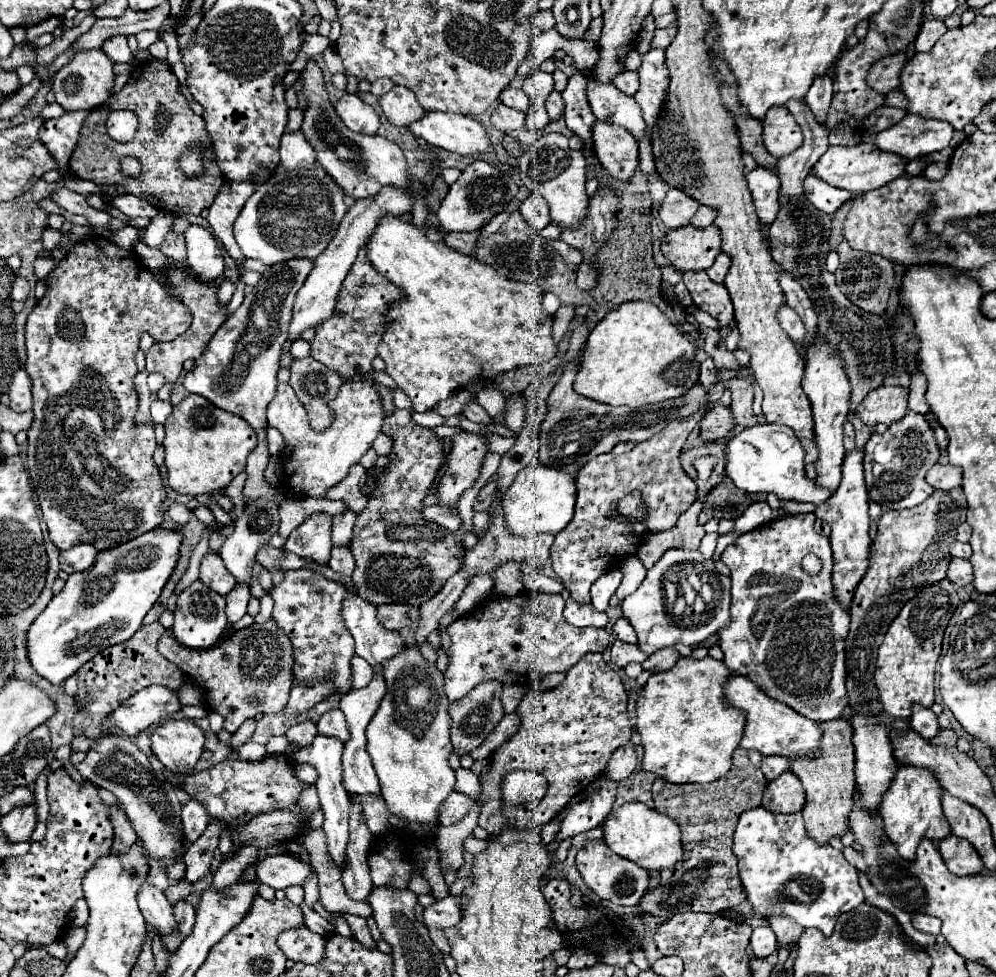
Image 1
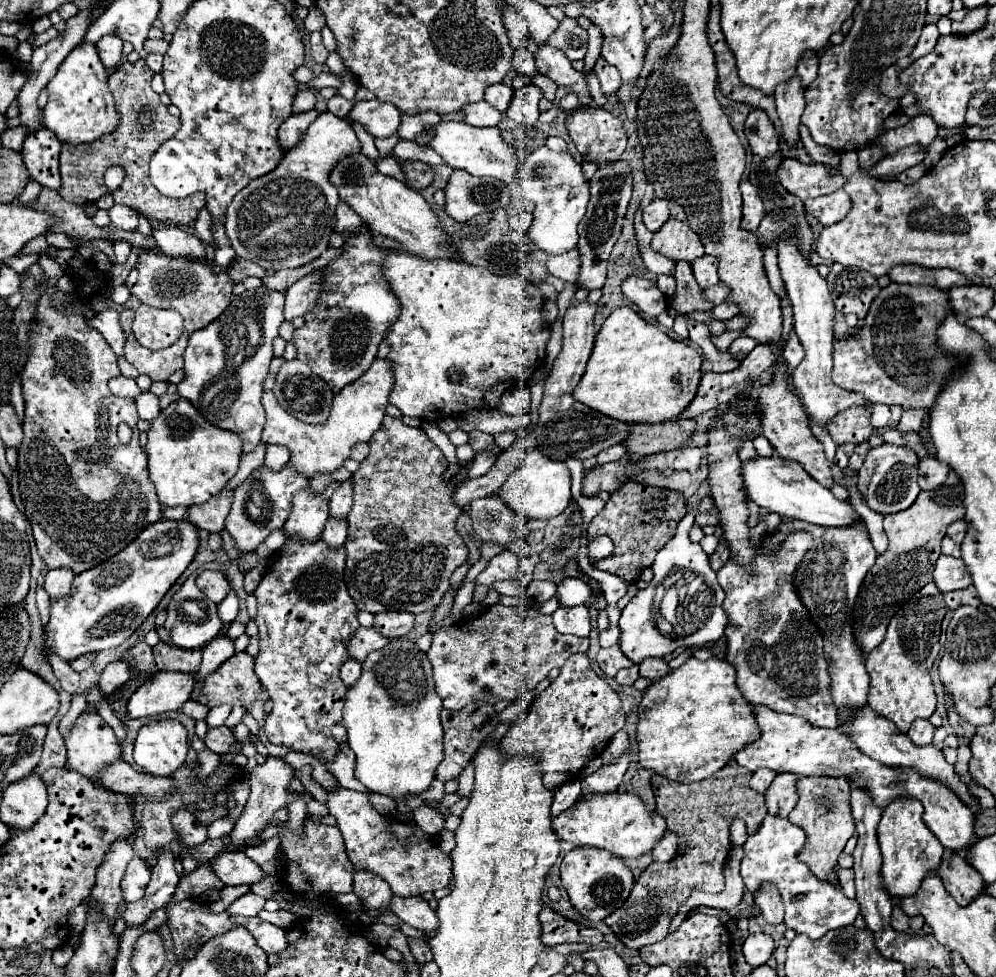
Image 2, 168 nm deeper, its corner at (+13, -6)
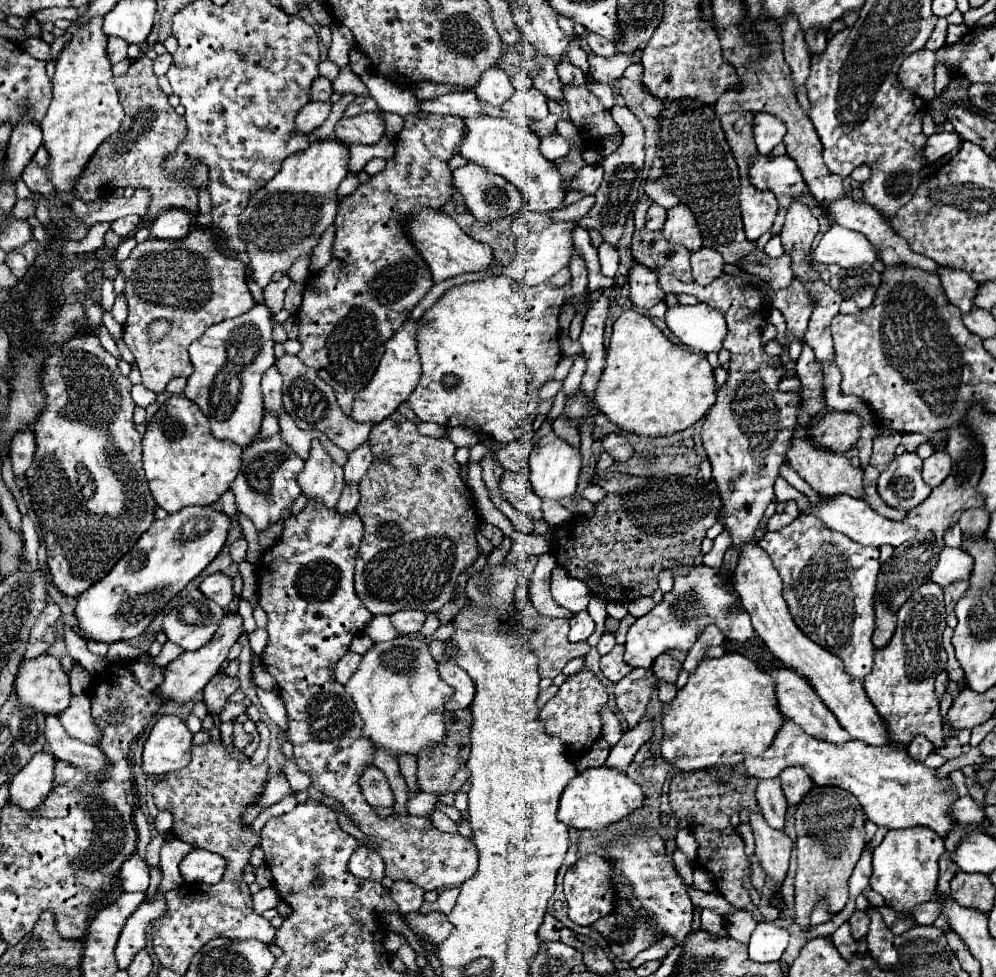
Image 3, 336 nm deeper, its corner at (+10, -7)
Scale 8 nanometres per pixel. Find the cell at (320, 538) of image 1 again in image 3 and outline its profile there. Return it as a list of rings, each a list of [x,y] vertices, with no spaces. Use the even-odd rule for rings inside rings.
[[[312,440],[310,458],[298,476],[298,486],[308,502],[320,502],[328,510],[334,510],[340,500],[344,488],[342,468],[326,454],[320,440]]]

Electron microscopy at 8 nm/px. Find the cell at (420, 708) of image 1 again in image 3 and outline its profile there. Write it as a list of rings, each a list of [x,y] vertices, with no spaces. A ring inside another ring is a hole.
[[[402,636],[388,642],[378,642],[362,662],[356,674],[344,684],[346,692],[352,696],[356,710],[362,718],[362,736],[372,742],[372,746],[388,750],[394,758],[410,754],[418,758],[424,750],[436,750],[444,732],[444,704],[450,700],[454,690],[438,676],[436,662],[430,656],[428,644]]]

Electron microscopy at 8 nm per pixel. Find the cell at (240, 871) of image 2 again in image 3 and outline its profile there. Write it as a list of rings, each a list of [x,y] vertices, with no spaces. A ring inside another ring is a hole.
[[[194,850],[190,852],[182,864],[180,874],[186,882],[204,882],[204,884],[218,884],[226,872],[226,860],[220,854]]]

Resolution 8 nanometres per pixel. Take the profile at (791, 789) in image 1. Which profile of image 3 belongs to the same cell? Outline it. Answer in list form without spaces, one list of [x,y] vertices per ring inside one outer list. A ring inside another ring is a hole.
[[[800,768],[784,770],[780,774],[780,780],[782,780],[782,790],[788,800],[788,806],[796,806],[808,794],[808,790],[814,786],[814,782],[808,778],[808,774]]]

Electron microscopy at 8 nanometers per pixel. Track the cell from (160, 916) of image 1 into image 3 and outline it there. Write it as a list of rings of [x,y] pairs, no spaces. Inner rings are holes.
[[[134,854],[122,864],[120,886],[124,892],[146,892],[148,884],[150,884],[148,866],[138,854]]]

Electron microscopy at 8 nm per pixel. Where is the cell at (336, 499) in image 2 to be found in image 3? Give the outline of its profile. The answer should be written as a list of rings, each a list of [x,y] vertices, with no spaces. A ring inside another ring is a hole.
[[[368,444],[360,446],[360,450],[356,450],[356,454],[350,454],[350,458],[344,466],[344,484],[348,484],[348,486],[360,484],[370,462],[372,462],[372,452],[370,452]]]

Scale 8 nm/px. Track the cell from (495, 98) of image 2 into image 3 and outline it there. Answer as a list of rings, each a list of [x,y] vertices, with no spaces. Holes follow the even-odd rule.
[[[502,68],[486,70],[484,78],[480,78],[480,86],[476,88],[476,96],[490,106],[502,106],[512,94],[512,82]]]

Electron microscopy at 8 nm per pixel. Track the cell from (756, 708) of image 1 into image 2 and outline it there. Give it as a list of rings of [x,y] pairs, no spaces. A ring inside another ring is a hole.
[[[761,705],[755,707],[755,719],[761,727],[761,737],[735,755],[735,761],[751,773],[767,767],[775,773],[797,773],[799,777],[845,777],[853,787],[865,789],[873,797],[873,803],[881,809],[895,799],[919,799],[923,803],[923,821],[943,843],[943,847],[965,855],[975,843],[975,813],[953,791],[949,791],[947,785],[929,781],[929,777],[919,777],[919,773],[913,769],[893,769],[873,761],[861,753],[839,729],[819,729],[809,725],[803,717],[783,715]]]

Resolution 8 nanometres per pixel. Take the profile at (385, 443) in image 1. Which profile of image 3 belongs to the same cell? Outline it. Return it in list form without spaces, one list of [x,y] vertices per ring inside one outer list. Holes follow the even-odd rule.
[[[284,354],[280,360],[276,360],[276,368],[284,376],[284,386],[282,386],[282,390],[284,390],[284,408],[292,416],[292,420],[296,422],[296,426],[300,430],[320,430],[336,446],[340,446],[346,452],[354,452],[356,448],[360,448],[368,440],[368,434],[370,434],[372,426],[352,422],[352,418],[346,416],[340,410],[334,390],[326,382],[322,382],[322,378],[318,378],[316,370],[304,366],[298,360],[298,356],[290,356],[290,354]]]

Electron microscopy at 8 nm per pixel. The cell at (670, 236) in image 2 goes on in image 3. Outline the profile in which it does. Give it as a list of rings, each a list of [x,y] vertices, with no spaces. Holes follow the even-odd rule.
[[[678,204],[668,210],[668,220],[662,228],[662,234],[670,244],[680,244],[690,252],[702,250],[700,230],[696,226],[696,220],[692,218],[692,212],[684,204]]]

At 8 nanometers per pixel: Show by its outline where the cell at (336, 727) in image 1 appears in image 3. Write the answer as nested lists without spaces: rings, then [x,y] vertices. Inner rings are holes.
[[[368,764],[362,770],[360,790],[366,796],[368,804],[372,804],[376,808],[394,804],[394,796],[392,796],[392,790],[388,786],[388,780],[380,768],[374,768],[374,764]]]

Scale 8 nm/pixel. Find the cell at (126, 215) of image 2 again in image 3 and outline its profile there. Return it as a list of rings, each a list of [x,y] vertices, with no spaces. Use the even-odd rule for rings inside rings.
[[[136,214],[124,216],[124,218],[118,218],[118,220],[112,222],[112,230],[114,230],[118,236],[128,236],[128,234],[132,234],[132,232],[136,230],[138,222],[140,222],[140,216],[136,216]]]

